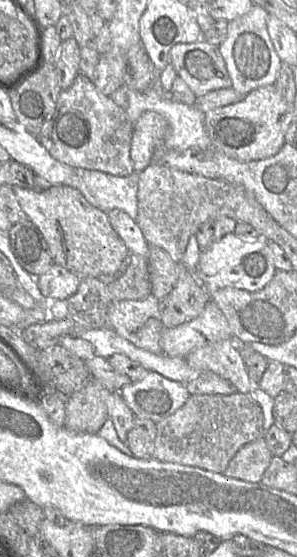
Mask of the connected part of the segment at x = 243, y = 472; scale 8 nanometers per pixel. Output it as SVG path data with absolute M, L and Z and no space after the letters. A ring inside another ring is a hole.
M264 436L244 445L231 459L224 476L260 483L273 458Z

